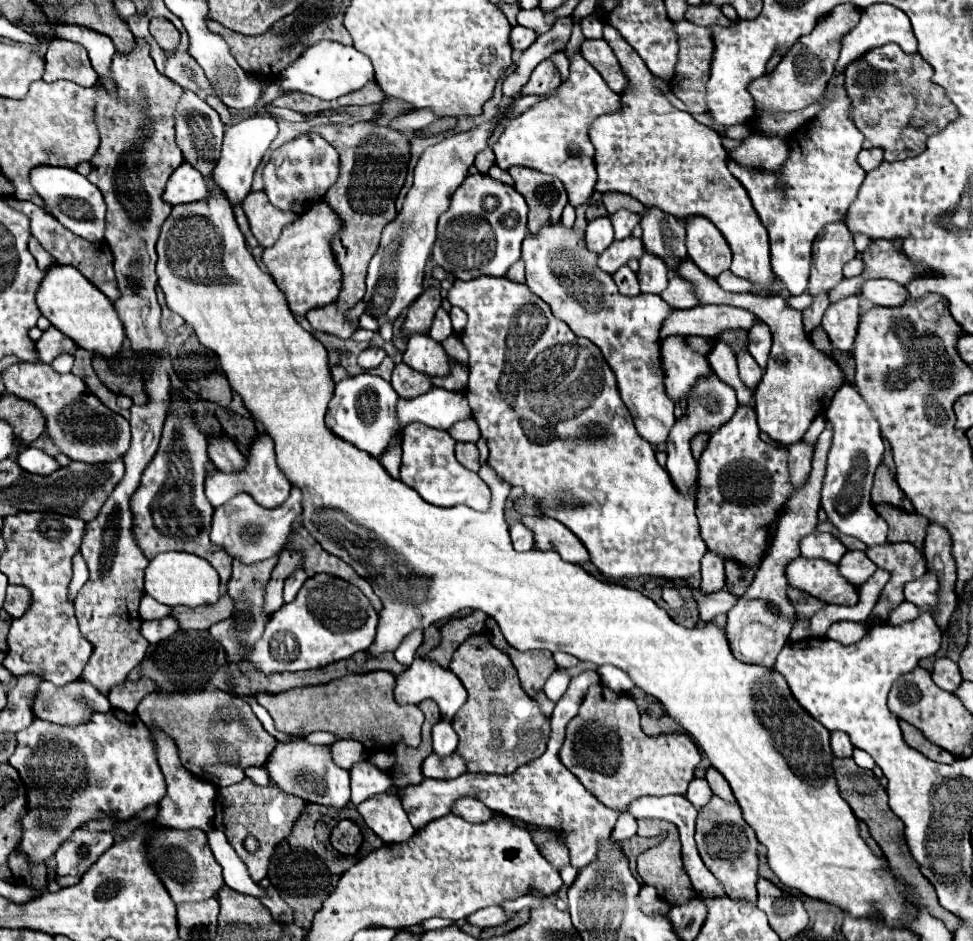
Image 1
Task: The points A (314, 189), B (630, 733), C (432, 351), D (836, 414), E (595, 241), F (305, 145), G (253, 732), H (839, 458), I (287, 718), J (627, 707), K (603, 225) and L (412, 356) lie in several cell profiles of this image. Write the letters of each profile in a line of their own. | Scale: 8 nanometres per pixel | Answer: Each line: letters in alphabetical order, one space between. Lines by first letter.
A F
B J
C L
D H
E K
G
I

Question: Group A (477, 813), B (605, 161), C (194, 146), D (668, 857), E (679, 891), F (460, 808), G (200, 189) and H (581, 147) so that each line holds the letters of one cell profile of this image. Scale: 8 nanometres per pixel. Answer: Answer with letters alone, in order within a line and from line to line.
A F
B
C
D E
G
H

